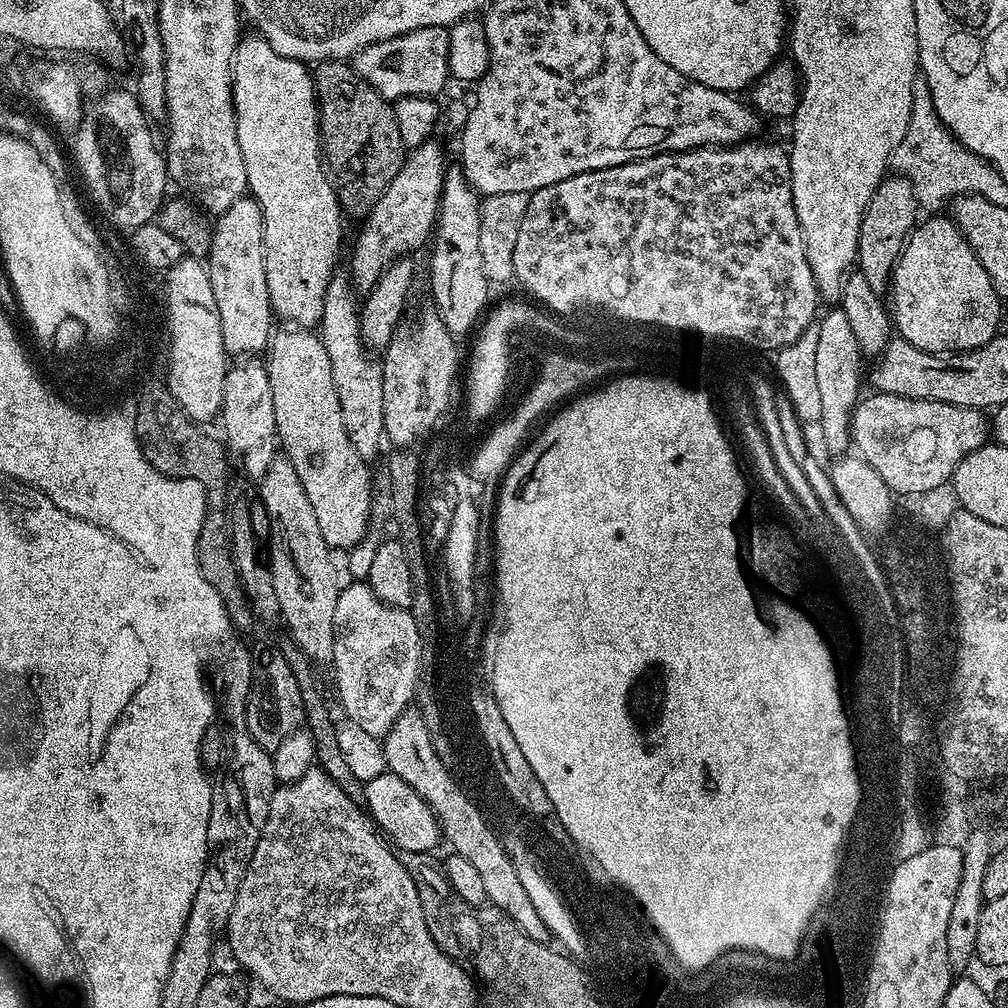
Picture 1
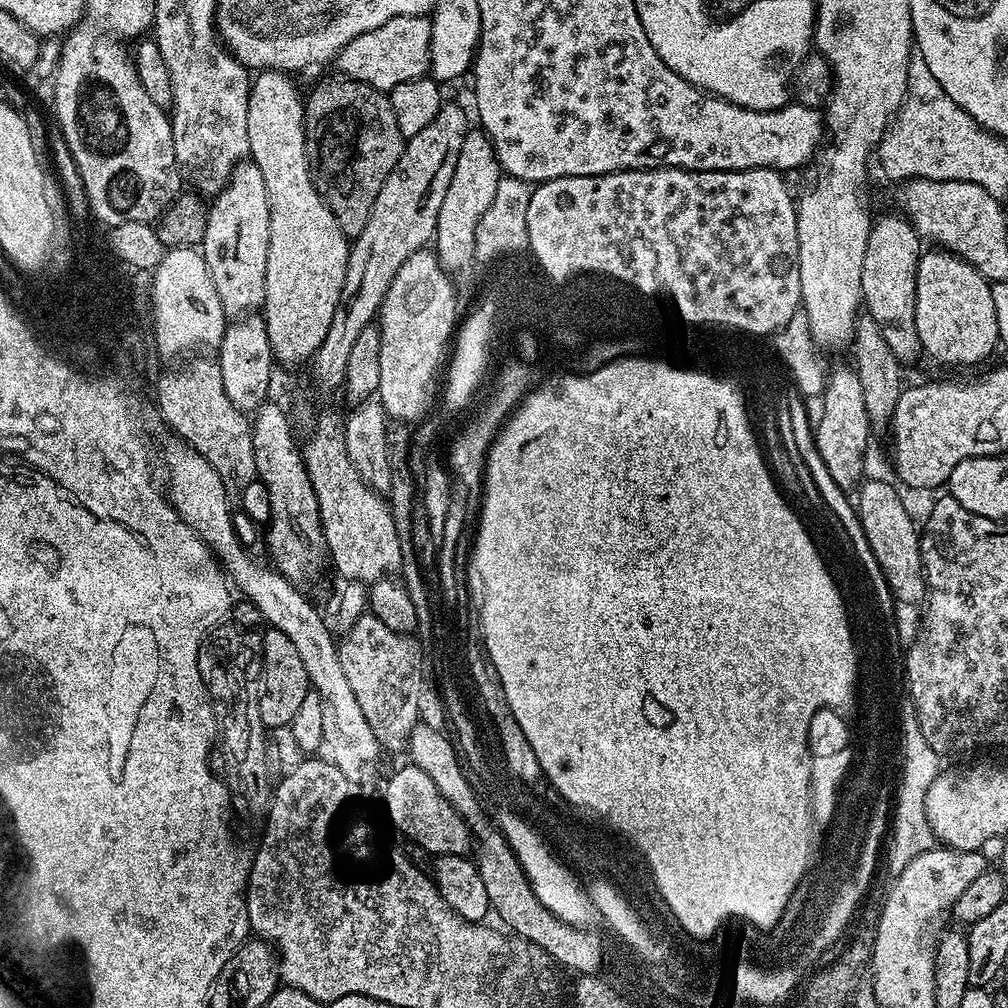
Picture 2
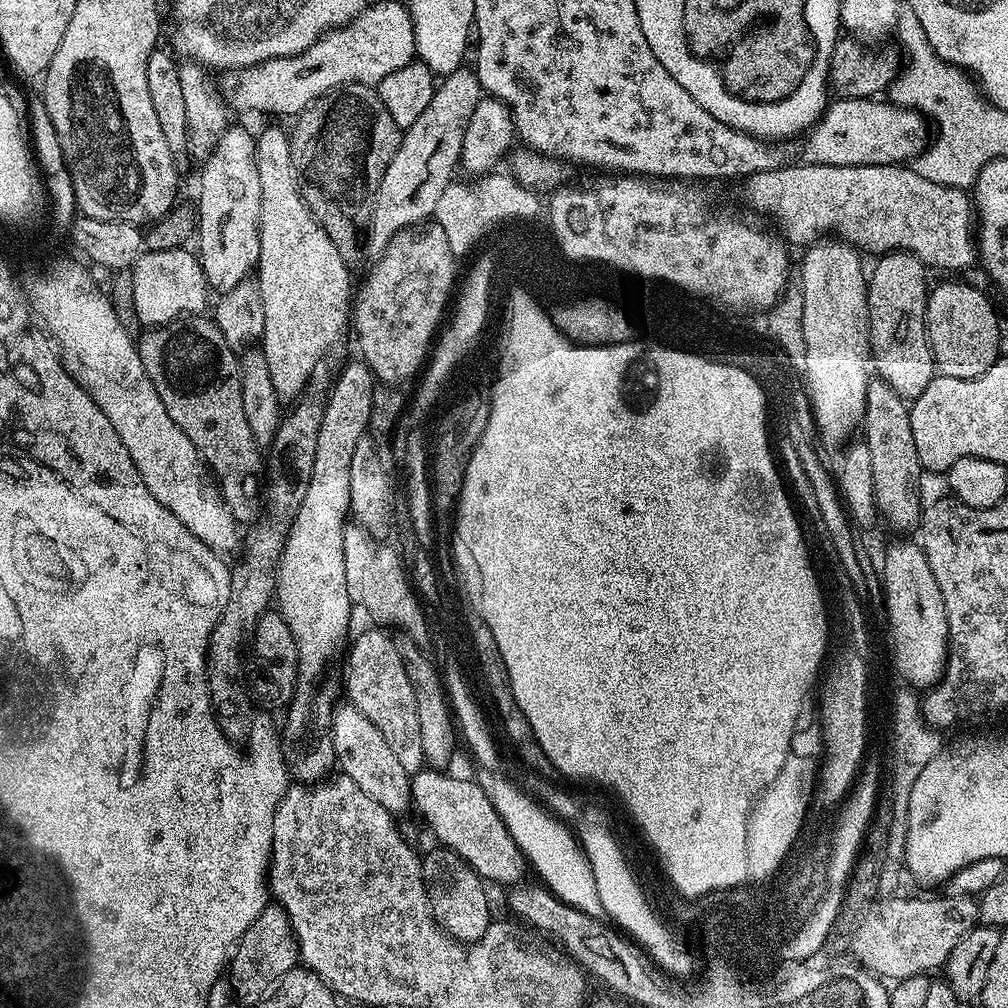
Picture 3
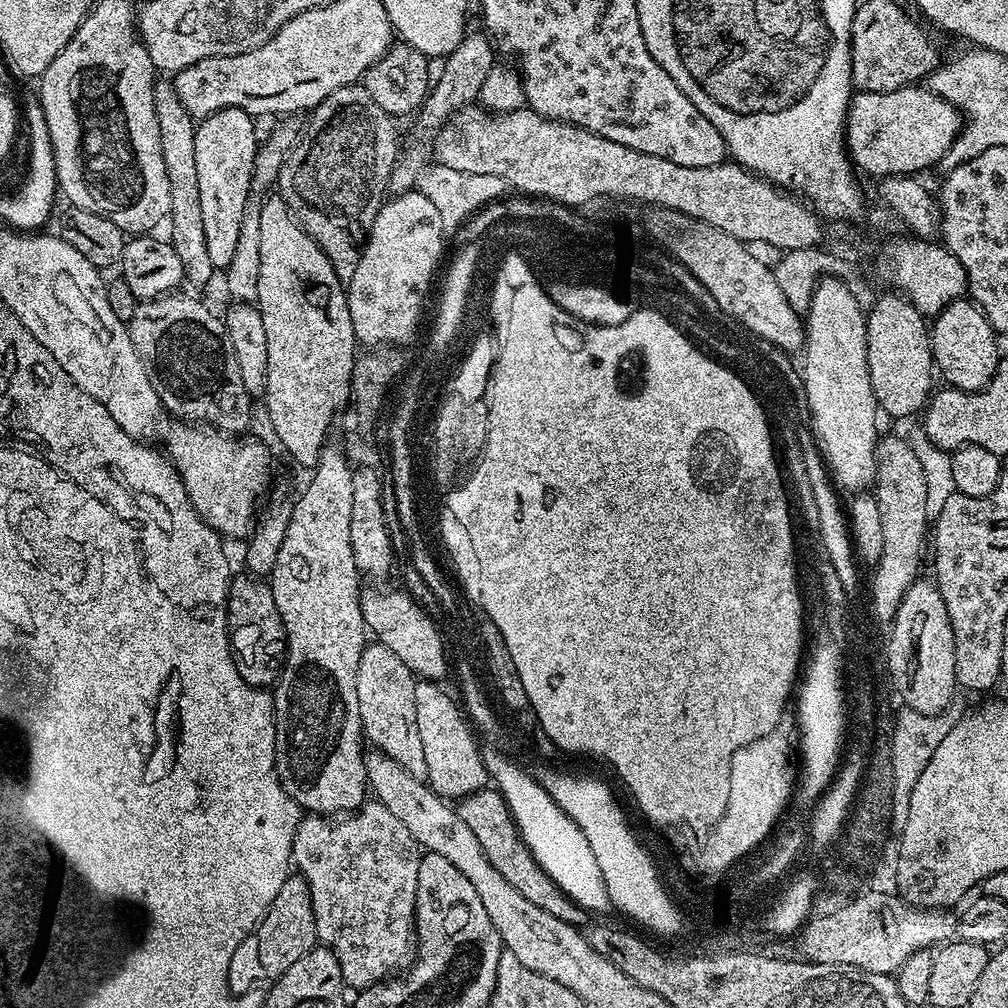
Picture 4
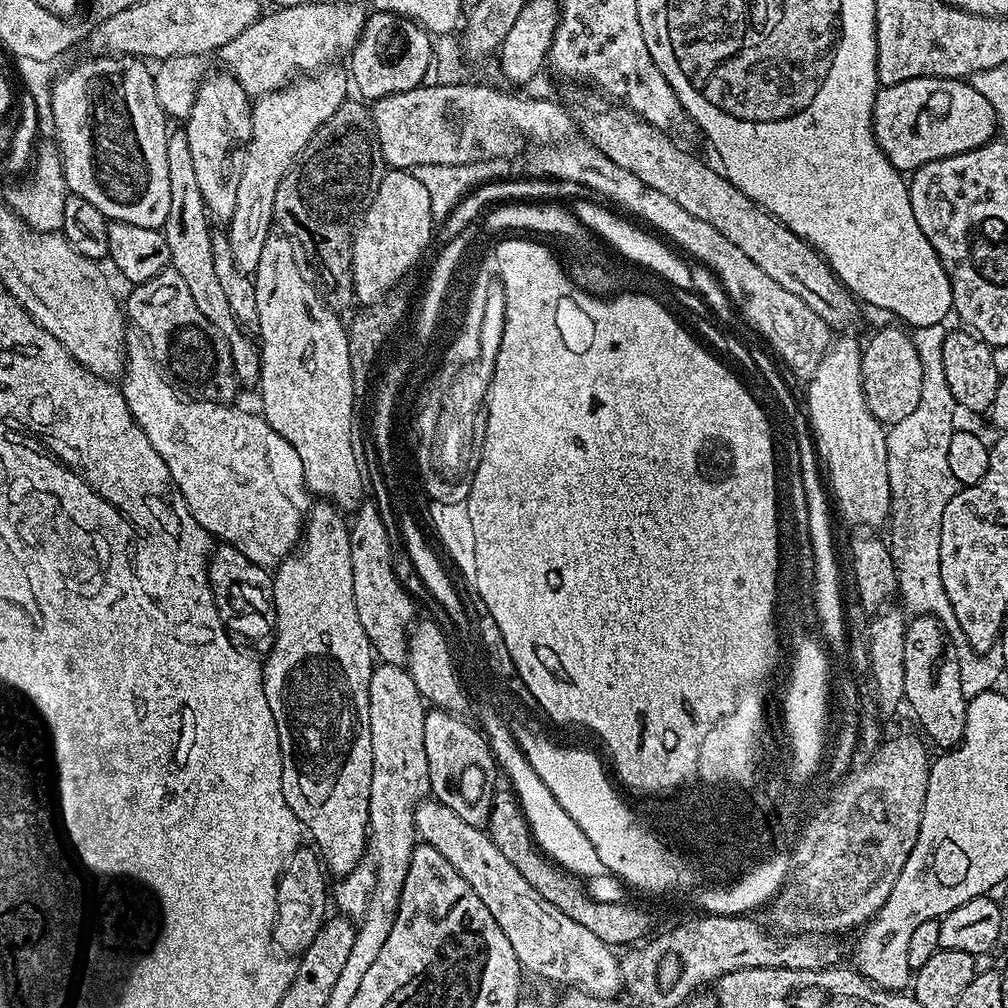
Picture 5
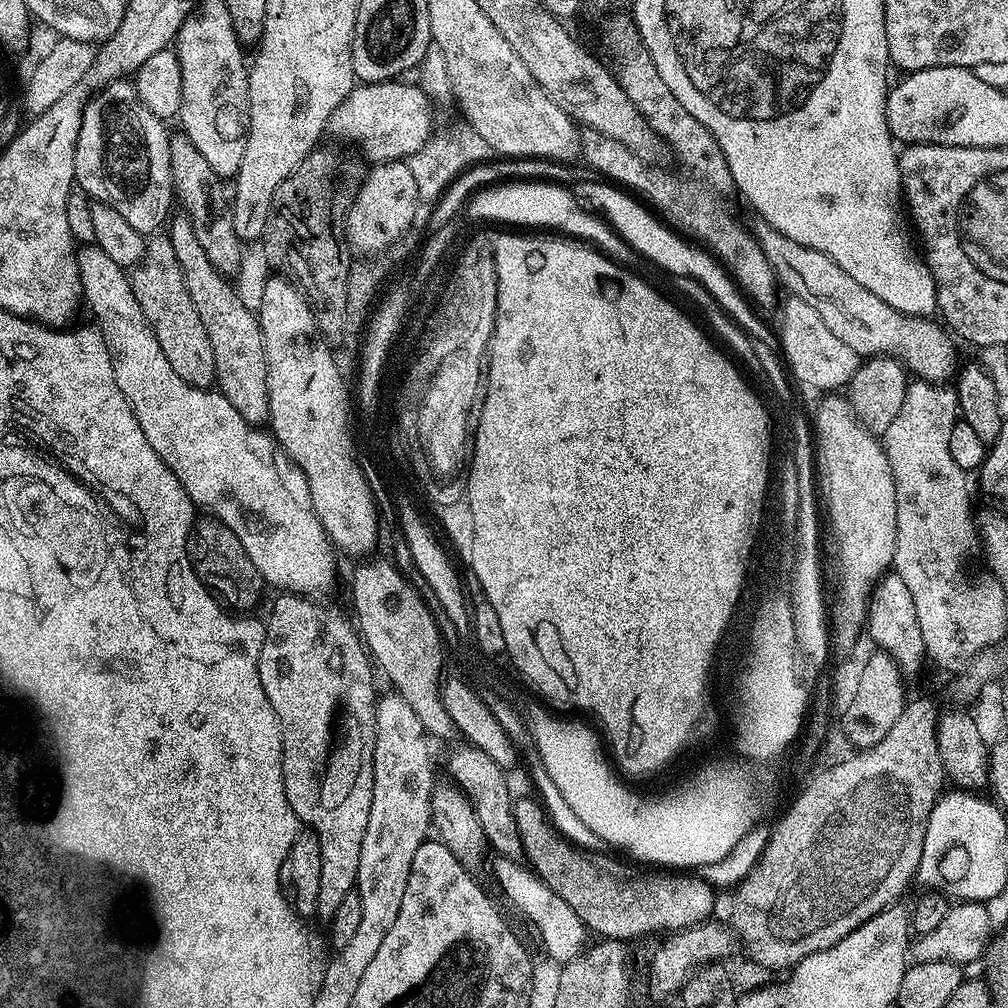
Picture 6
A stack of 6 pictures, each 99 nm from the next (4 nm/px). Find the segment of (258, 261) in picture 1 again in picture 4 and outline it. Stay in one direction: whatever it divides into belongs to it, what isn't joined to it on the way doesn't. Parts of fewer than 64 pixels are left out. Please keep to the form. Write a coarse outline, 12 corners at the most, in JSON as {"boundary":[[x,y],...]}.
{"boundary":[[241,108],[194,134],[213,269],[227,270],[253,195],[257,121]]}

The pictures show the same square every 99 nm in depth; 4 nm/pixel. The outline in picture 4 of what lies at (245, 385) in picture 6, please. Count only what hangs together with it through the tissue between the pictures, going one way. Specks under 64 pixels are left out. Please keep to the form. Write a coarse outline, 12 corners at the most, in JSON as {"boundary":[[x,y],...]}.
{"boundary":[[157,79],[154,114],[170,178],[172,249],[187,279],[214,275],[206,251],[197,121]]}

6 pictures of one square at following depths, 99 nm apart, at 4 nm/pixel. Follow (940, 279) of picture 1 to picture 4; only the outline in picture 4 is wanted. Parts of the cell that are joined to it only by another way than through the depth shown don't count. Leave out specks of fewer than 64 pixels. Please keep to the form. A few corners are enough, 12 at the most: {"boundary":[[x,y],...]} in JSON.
{"boundary":[[971,299],[931,321],[945,385],[981,392],[1002,359],[998,333]]}

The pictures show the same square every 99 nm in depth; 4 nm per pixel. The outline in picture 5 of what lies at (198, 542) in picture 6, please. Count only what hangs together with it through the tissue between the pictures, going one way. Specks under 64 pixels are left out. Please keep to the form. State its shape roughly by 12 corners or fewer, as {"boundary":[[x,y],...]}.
{"boundary":[[220,542],[208,585],[229,633],[267,653],[269,569]]}

